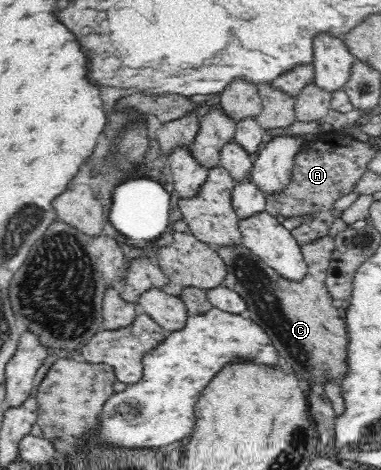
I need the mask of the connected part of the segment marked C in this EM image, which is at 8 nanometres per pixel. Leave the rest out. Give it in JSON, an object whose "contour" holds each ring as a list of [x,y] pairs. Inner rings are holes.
{"contour":[[[330,236],[301,247],[304,260],[308,264],[308,275],[304,277],[304,281],[294,283],[281,278],[276,271],[256,257],[252,250],[243,245],[216,247],[228,270],[224,285],[246,300],[246,317],[260,323],[260,327],[268,331],[274,347],[280,351],[280,357],[284,359],[282,369],[286,373],[292,371],[300,381],[304,381],[310,387],[342,383],[350,371],[350,337],[347,323],[340,317],[337,302],[330,295],[325,282],[334,250],[335,238]]]}

